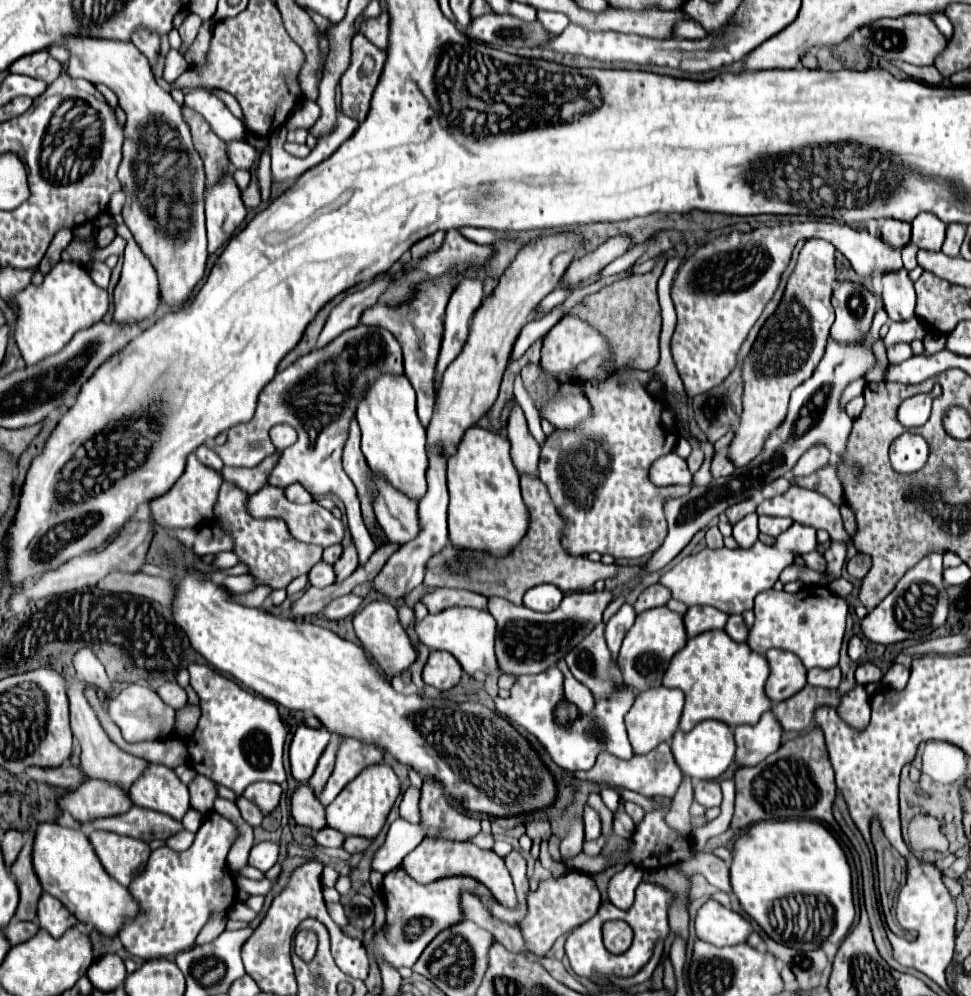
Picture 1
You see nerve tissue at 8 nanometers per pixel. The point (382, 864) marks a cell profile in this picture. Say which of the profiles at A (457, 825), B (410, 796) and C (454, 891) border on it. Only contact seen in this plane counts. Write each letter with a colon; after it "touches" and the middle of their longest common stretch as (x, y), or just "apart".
A: touches (422, 829)
B: touches (407, 821)
C: touches (392, 870)

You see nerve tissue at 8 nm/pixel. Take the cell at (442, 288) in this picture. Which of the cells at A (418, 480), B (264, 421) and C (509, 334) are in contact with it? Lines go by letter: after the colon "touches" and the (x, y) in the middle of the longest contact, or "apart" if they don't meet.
A: touches (416, 400)
B: touches (393, 336)
C: touches (433, 408)

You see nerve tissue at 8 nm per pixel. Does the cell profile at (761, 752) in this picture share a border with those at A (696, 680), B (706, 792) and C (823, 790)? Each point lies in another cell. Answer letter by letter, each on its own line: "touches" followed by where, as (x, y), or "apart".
A: touches (753, 723)
B: apart
C: touches (762, 760)

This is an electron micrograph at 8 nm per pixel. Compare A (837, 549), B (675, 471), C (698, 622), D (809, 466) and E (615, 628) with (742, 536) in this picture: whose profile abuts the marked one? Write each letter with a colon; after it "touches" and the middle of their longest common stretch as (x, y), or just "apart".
A: apart
B: apart
C: apart
D: apart
E: apart

